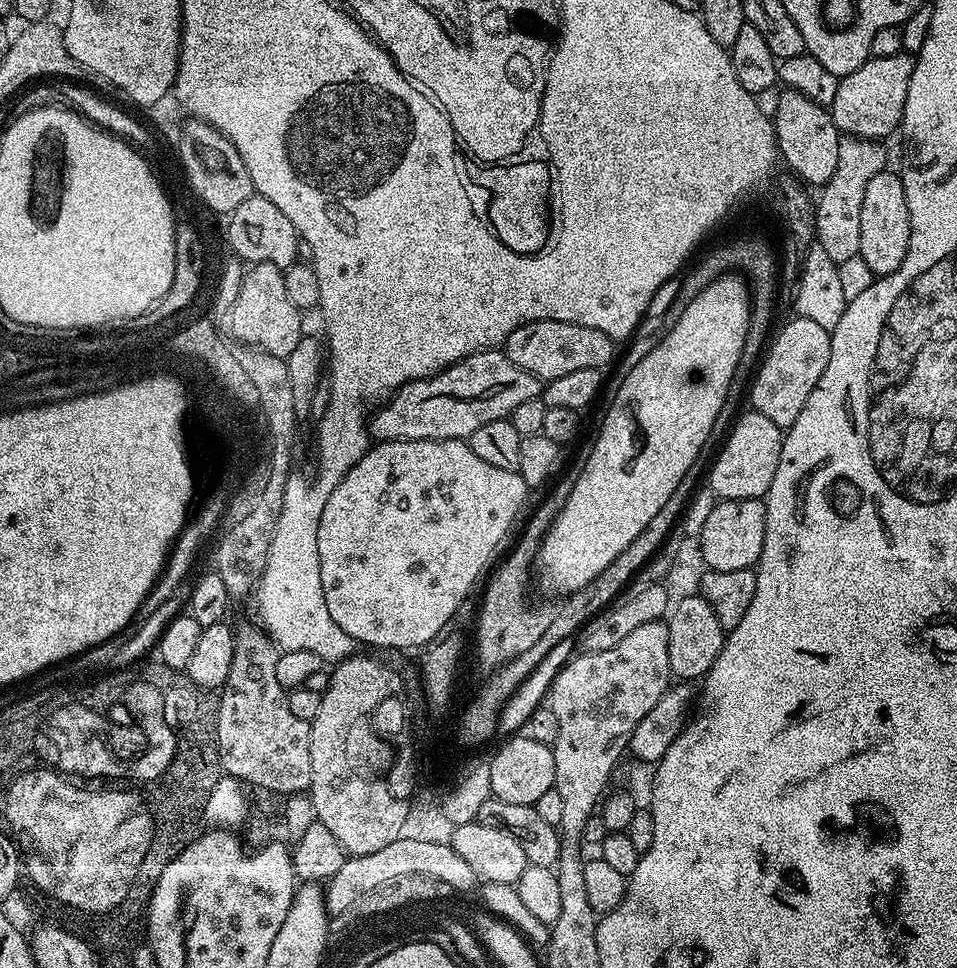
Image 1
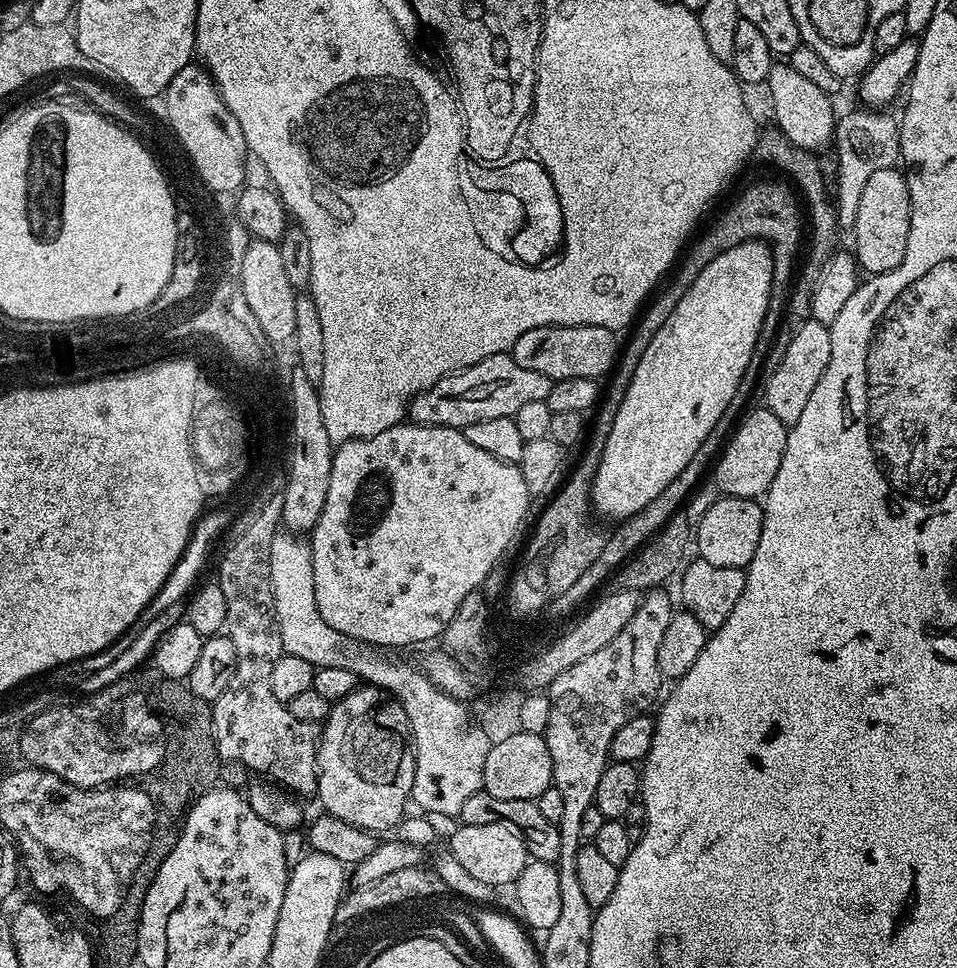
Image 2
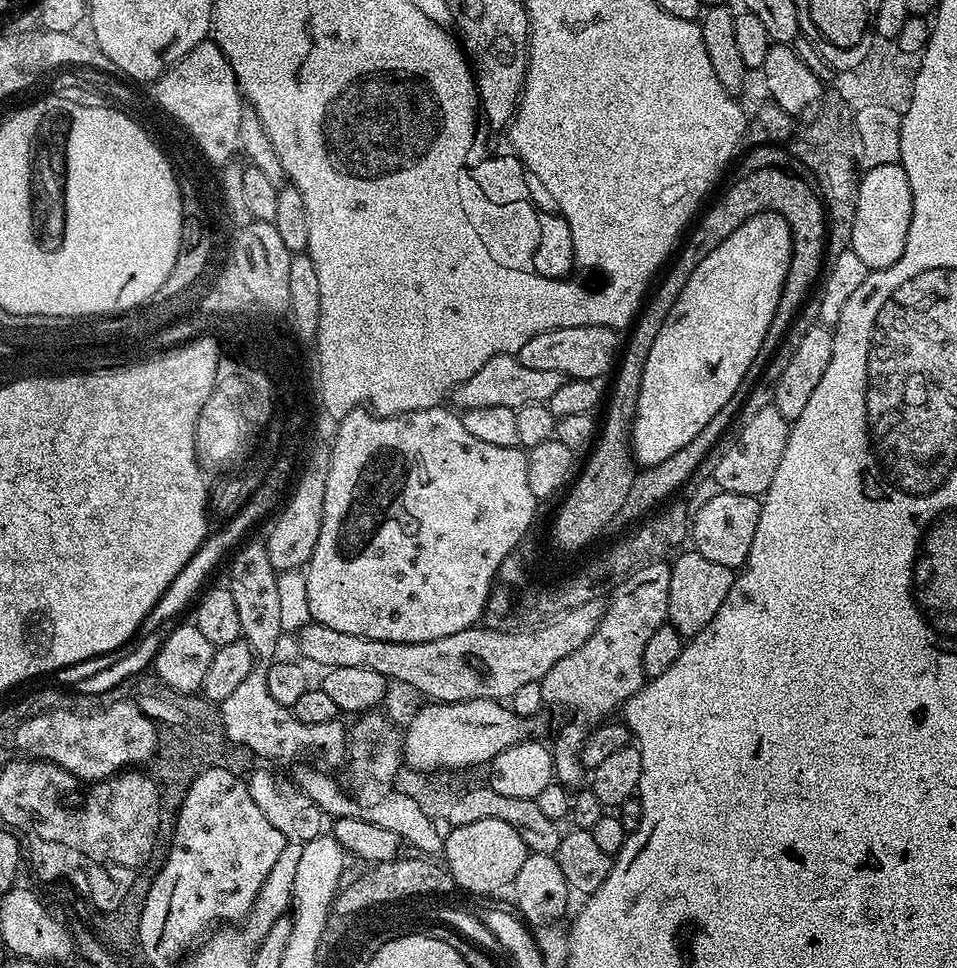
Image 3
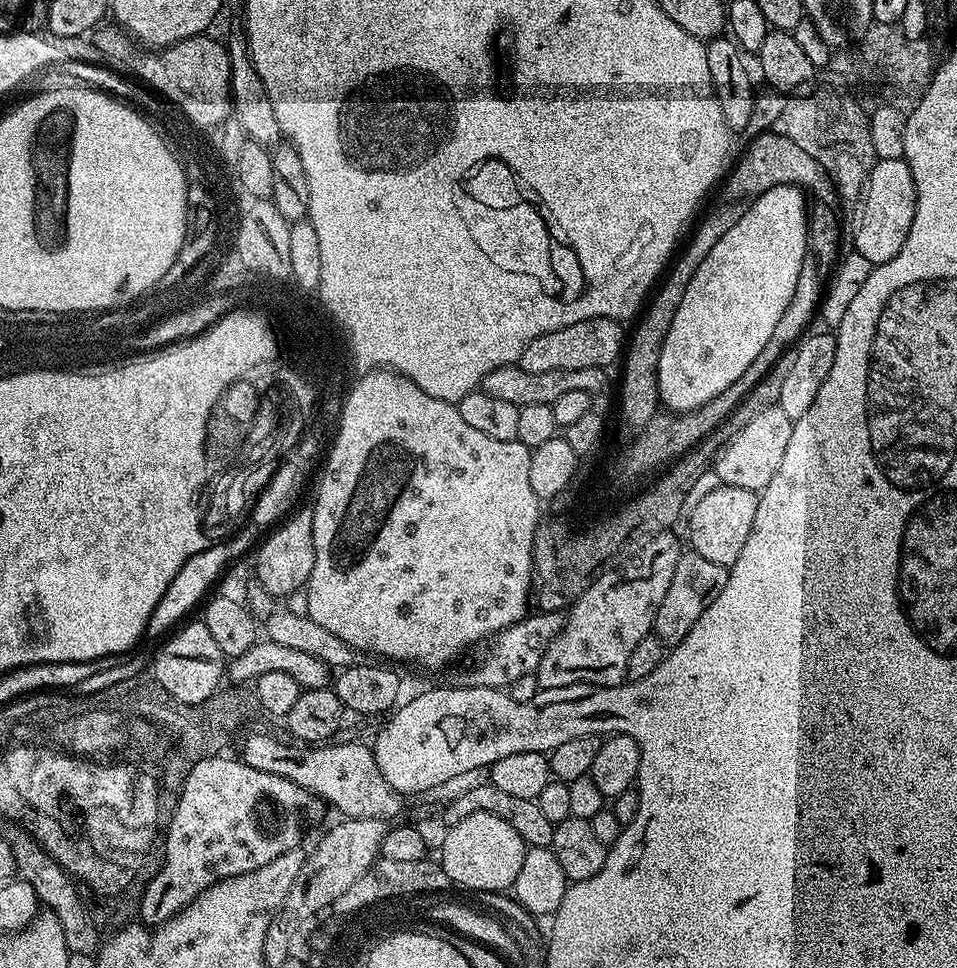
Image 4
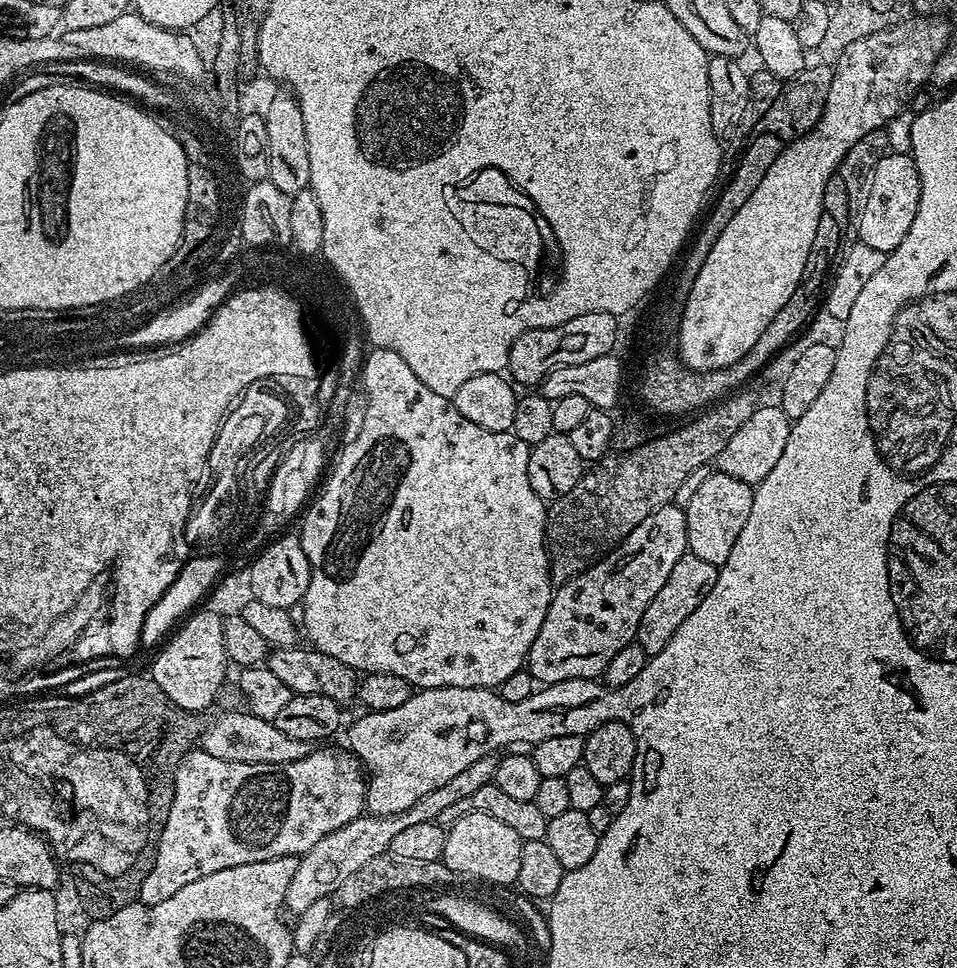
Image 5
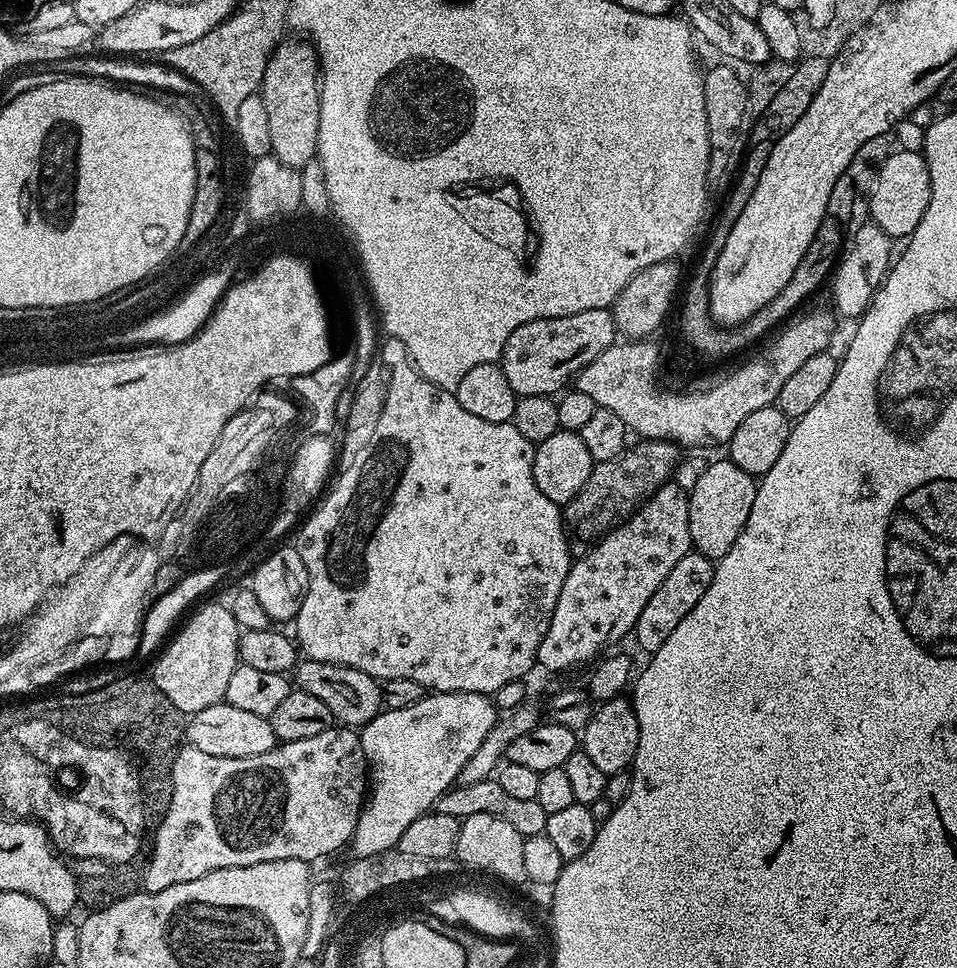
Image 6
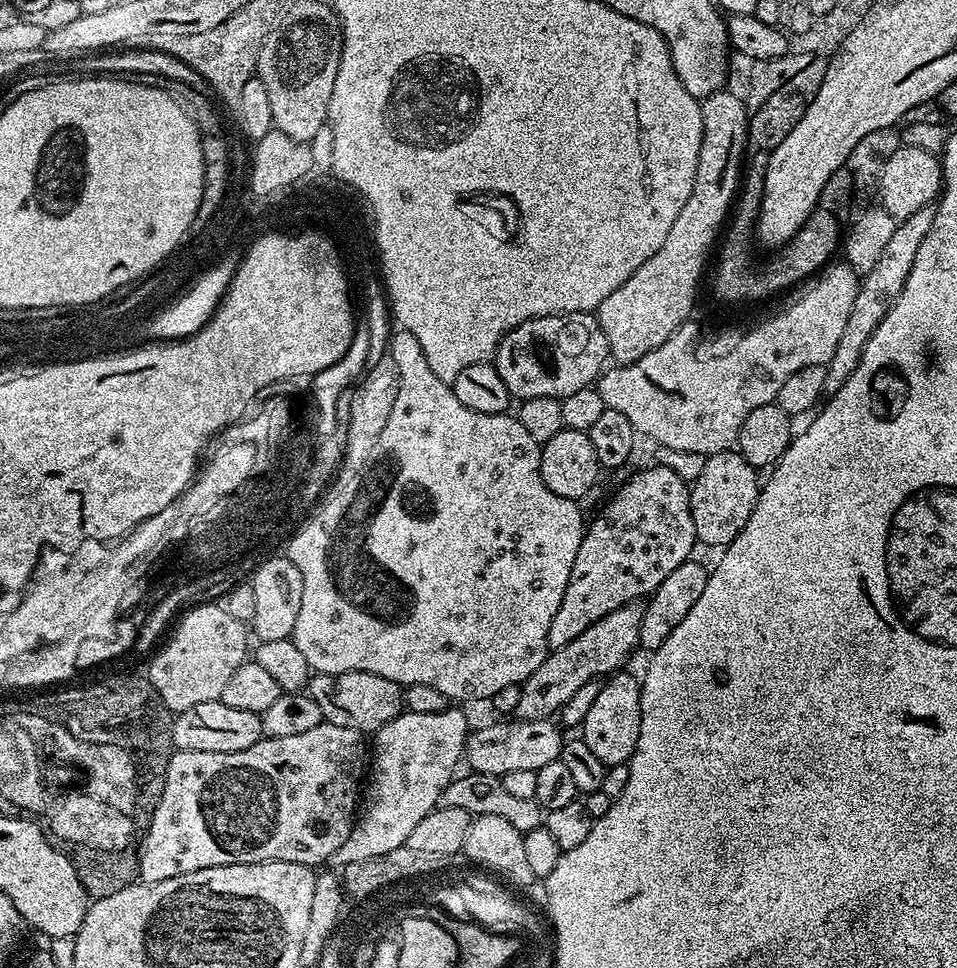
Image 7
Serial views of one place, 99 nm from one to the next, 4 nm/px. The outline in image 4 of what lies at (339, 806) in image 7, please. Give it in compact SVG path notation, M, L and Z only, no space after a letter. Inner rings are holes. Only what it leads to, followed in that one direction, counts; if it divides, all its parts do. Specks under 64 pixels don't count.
M221 754L198 762L190 770L174 810L175 824L169 840L168 868L142 890L139 919L148 926L162 925L172 916L177 916L197 894L204 892L211 884L258 870L266 866L266 862L274 862L278 854L286 854L286 850L301 847L300 819L314 815L319 808L322 808L321 801L307 788L278 774L254 770L254 766L246 766L243 759L231 760L228 754Z

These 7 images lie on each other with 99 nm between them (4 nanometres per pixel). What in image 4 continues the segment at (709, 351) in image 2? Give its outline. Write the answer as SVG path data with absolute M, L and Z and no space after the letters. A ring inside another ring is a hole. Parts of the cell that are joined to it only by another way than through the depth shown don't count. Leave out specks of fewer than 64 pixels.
M799 184L770 186L751 201L738 222L718 238L702 264L694 270L658 358L659 403L668 407L665 409L669 413L694 412L718 398L718 394L742 378L750 362L754 362L766 342L770 342L775 324L782 318L786 306L790 306L790 298L794 298L794 286L798 286L798 274L802 274L802 258L806 258L810 204L804 198L805 189Z

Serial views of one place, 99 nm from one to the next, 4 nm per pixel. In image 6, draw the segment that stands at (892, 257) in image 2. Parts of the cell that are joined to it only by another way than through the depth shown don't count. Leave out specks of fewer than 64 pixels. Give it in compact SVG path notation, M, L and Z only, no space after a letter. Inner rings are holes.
M892 151L890 158L882 162L882 170L878 170L878 178L866 199L868 201L866 212L871 223L879 226L887 236L893 238L911 236L918 222L922 222L926 206L930 206L930 170L923 155L920 152Z

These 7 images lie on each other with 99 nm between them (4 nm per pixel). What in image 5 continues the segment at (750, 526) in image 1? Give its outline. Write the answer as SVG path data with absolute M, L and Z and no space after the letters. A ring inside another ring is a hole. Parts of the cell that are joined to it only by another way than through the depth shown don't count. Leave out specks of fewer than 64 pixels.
M719 470L709 471L706 482L698 486L694 498L690 498L684 508L688 551L711 564L724 564L726 558L730 558L734 542L738 542L738 534L742 534L742 526L746 526L746 518L750 518L753 491L753 485L738 482L738 478L730 478L730 474Z

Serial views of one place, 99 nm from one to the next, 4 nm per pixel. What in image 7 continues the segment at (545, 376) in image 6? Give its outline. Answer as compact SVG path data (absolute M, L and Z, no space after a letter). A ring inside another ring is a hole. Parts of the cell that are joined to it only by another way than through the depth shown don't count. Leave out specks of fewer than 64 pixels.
M569 312L567 314L541 314L538 318L530 318L506 333L496 348L494 363L502 382L506 382L509 397L517 401L530 398L554 396L563 398L574 394L574 390L595 385L601 372L609 363L610 353L606 334L602 334L602 326L590 312Z

